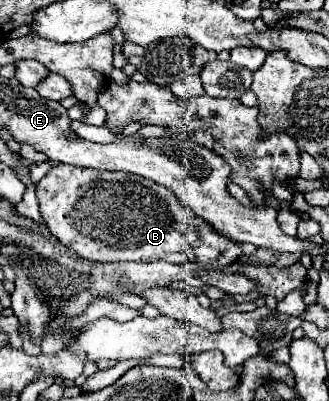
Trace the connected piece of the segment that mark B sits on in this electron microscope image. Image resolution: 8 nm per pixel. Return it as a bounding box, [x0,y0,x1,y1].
[35,164,241,268]

